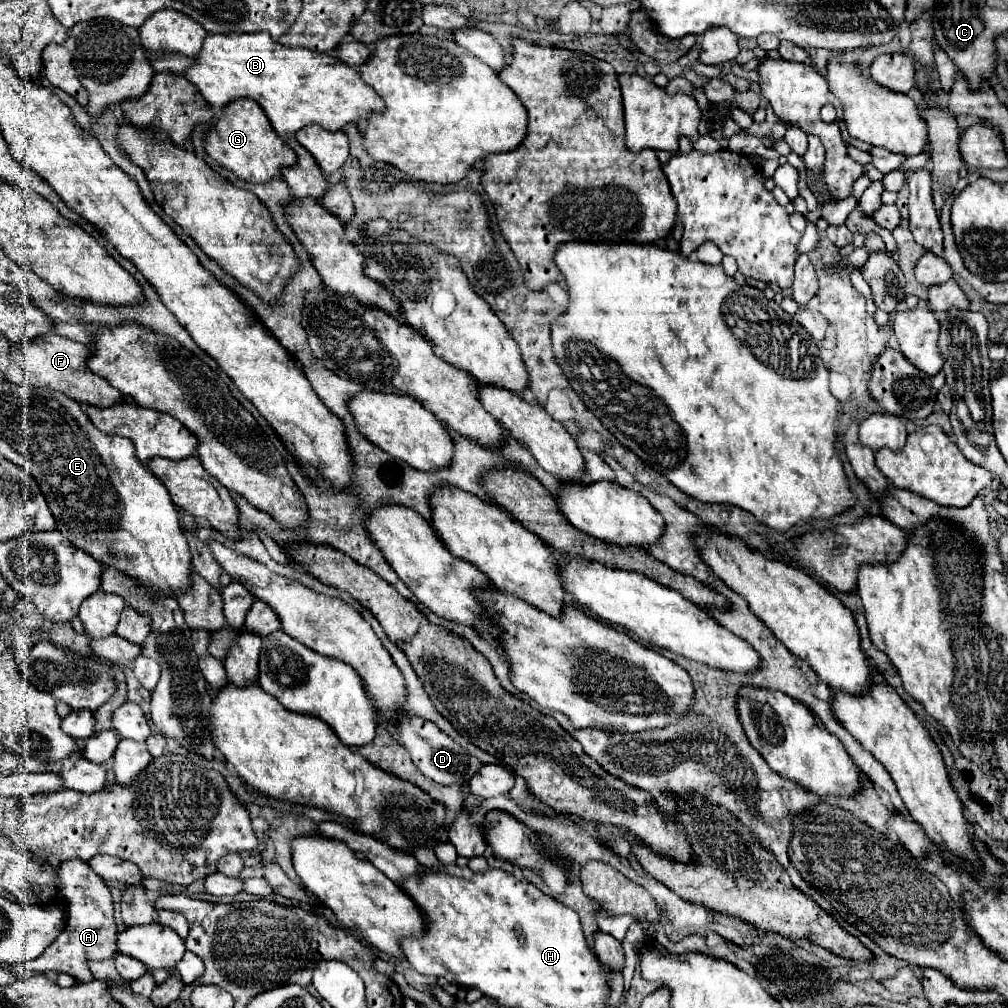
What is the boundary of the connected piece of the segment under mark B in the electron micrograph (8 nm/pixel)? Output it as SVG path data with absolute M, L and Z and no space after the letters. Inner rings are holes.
M265 32L207 34L195 64L185 68L183 76L217 108L225 108L239 98L255 100L281 138L287 138L287 134L291 136L309 124L337 132L343 130L345 124L385 108L383 100L363 82L359 72L339 62L337 56L289 48L273 42Z

